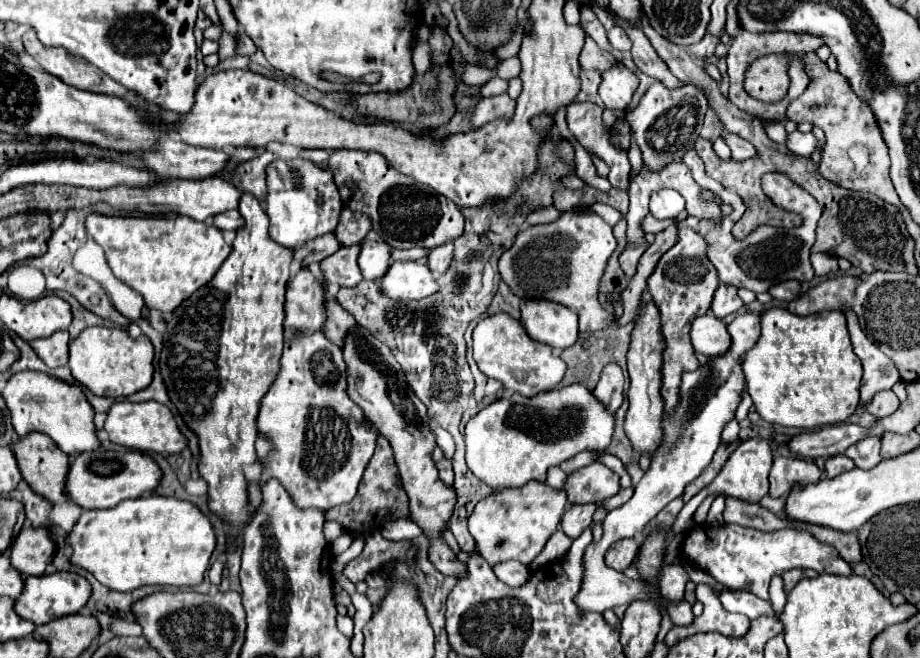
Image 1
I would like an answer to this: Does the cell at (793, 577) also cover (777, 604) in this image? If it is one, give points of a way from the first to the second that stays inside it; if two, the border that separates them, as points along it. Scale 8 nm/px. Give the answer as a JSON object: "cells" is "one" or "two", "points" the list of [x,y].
{"cells":"two","points":[[781,576],[784,581],[784,590],[787,593]]}

